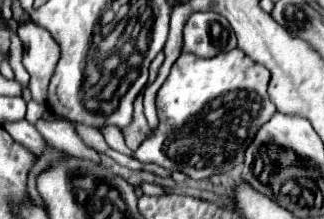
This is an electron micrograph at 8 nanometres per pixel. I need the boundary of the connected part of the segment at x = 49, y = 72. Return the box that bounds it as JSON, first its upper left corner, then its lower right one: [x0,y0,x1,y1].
[17,22,61,106]

